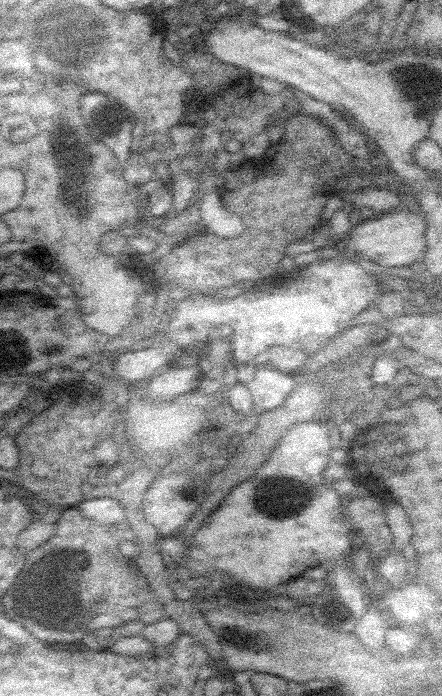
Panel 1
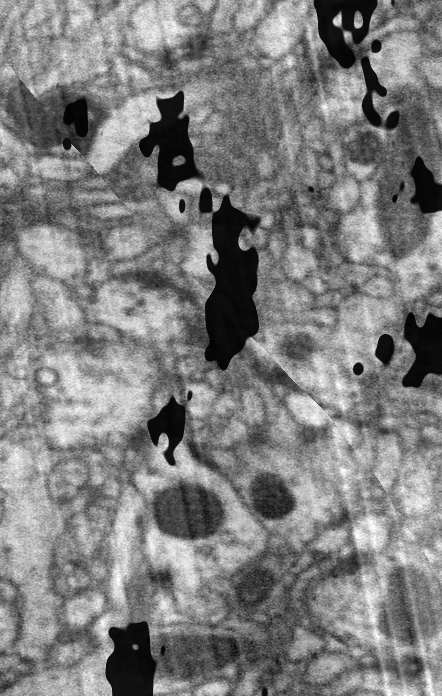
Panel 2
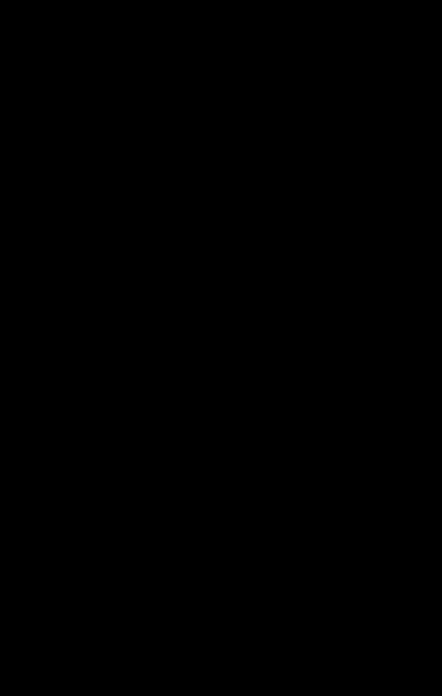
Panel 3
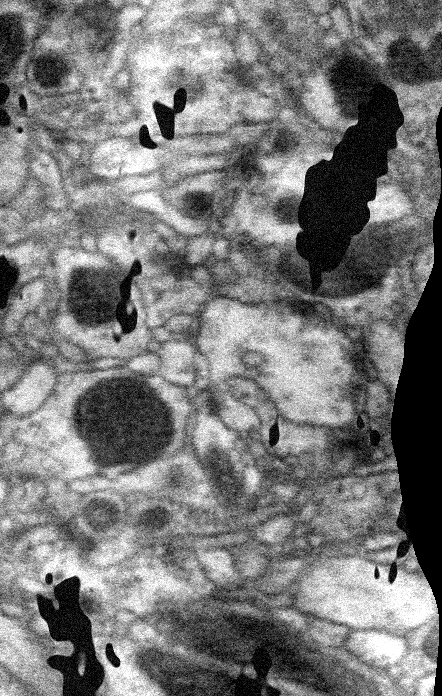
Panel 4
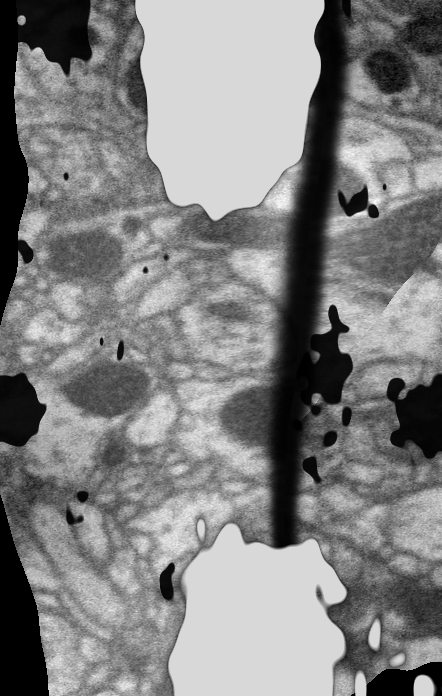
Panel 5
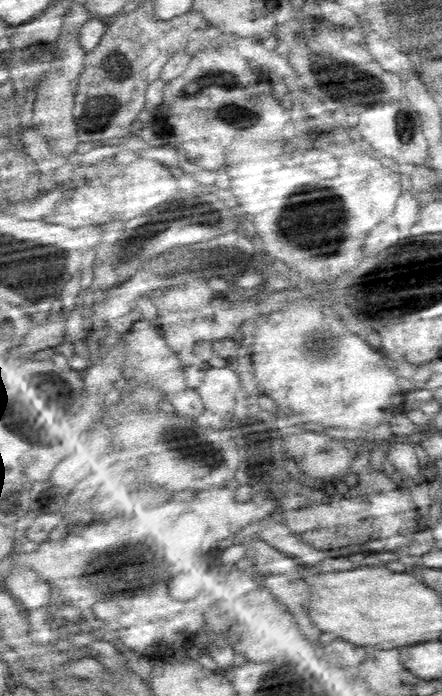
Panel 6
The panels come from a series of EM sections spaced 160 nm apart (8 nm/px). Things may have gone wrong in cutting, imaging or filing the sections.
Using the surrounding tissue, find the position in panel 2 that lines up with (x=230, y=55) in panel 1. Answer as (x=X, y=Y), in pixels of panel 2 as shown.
(x=248, y=93)

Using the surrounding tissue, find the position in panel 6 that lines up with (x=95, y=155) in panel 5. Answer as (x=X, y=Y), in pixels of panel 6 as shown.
(x=42, y=171)

